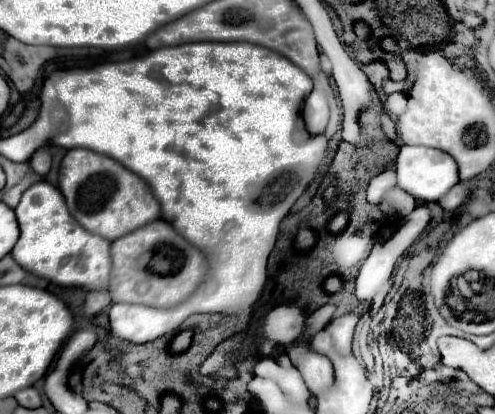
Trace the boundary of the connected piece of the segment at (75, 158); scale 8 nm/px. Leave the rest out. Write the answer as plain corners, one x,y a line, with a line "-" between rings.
74,148
64,156
60,168
60,190
68,202
70,214
88,232
110,242
160,218
160,204
152,196
148,184
118,160
92,150

